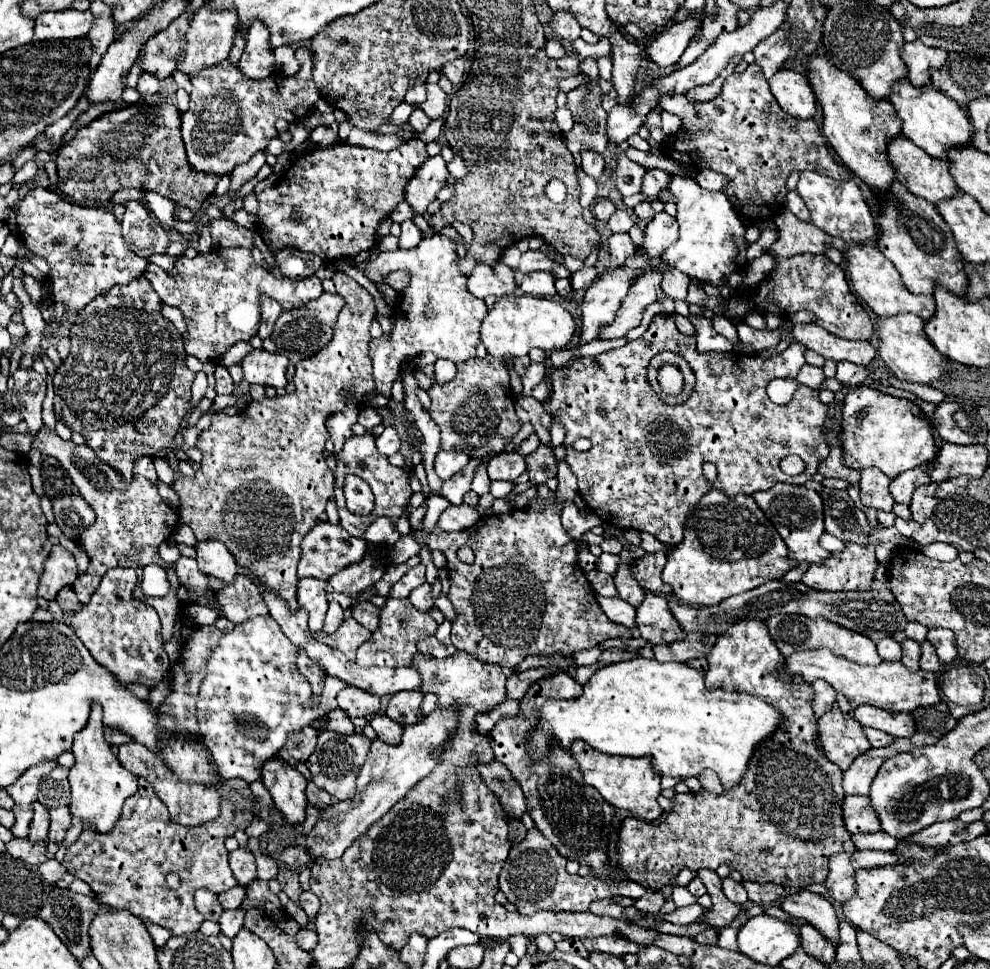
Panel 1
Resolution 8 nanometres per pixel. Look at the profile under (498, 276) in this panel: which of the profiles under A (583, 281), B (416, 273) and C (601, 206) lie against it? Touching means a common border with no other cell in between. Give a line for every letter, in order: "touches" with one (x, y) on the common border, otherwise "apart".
A: apart
B: touches (469, 291)
C: apart

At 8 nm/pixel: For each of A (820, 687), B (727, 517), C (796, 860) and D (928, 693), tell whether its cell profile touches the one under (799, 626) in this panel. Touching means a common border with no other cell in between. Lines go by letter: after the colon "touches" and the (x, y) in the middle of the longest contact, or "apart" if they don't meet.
A: apart
B: apart
C: touches (773, 640)
D: touches (835, 654)

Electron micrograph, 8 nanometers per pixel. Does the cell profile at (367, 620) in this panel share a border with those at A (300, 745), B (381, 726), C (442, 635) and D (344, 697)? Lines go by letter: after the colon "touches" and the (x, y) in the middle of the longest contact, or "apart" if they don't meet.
A: apart
B: apart
C: apart
D: apart

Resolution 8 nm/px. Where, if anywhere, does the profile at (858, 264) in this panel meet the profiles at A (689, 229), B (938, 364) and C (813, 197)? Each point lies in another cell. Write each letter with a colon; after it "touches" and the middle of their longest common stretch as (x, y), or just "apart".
A: apart
B: touches (903, 313)
C: touches (860, 243)

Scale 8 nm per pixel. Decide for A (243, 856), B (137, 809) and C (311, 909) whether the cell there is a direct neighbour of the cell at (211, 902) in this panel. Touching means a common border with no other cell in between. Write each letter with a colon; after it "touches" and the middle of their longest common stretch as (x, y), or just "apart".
A: apart
B: touches (194, 900)
C: apart

